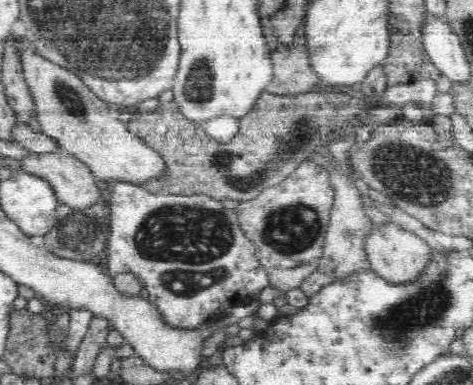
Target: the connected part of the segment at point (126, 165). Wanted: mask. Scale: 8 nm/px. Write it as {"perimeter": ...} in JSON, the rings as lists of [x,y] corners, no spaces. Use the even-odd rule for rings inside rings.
{"perimeter":[[[24,38],[18,44],[18,51],[22,53],[23,73],[37,109],[40,132],[56,140],[62,150],[86,164],[96,180],[110,184],[128,181],[141,186],[163,178],[167,165],[160,153],[134,136],[127,124],[118,120],[115,108],[100,100],[81,77],[39,56]]]}

